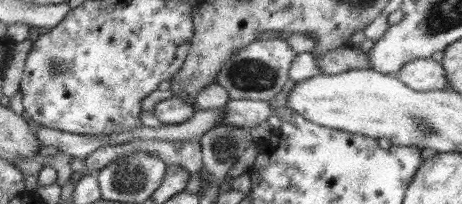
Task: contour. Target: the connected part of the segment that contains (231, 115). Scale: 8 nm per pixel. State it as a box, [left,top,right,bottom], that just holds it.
[221,99,274,129]

